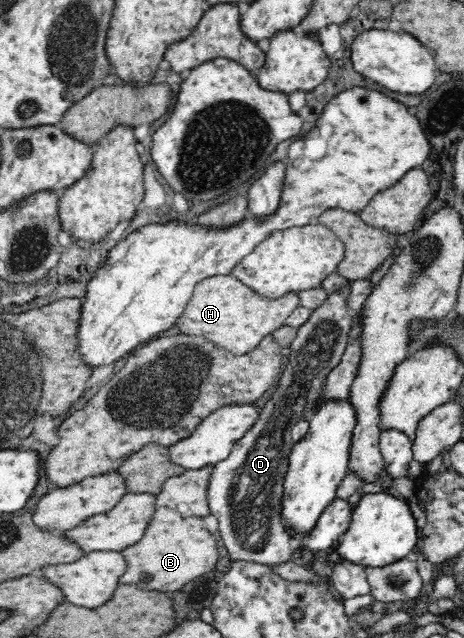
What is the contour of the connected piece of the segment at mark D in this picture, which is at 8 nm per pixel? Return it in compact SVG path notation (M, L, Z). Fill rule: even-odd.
M350 280L338 285L338 289L328 293L326 299L311 310L308 319L296 327L287 366L272 398L261 408L252 429L234 444L228 457L210 465L206 503L210 514L218 520L222 543L232 561L268 566L268 563L291 559L294 547L286 529L288 520L283 514L286 474L295 444L290 431L296 421L309 421L321 397L320 389L326 373L340 361L340 353L346 348L353 311L348 307L351 285Z

